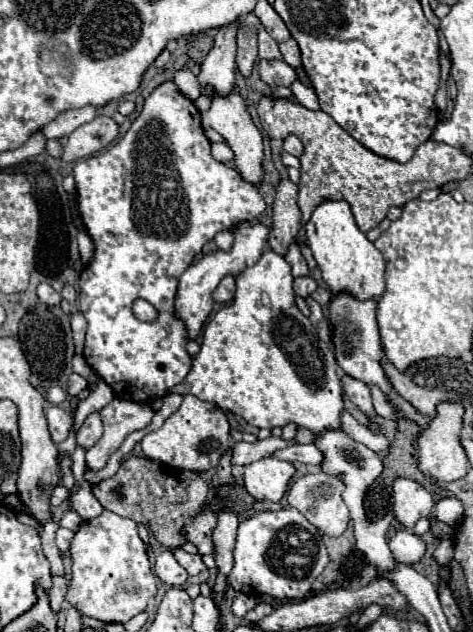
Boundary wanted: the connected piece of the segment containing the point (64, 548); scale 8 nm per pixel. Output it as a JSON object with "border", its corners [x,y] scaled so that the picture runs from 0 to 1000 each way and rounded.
{"border":[[[123,835],[123,842],[118,842],[118,864],[123,864],[123,870],[127,870],[131,877],[140,877],[140,873],[148,870],[148,854],[152,854],[152,848],[156,848],[152,839],[144,839],[144,835]]]}

